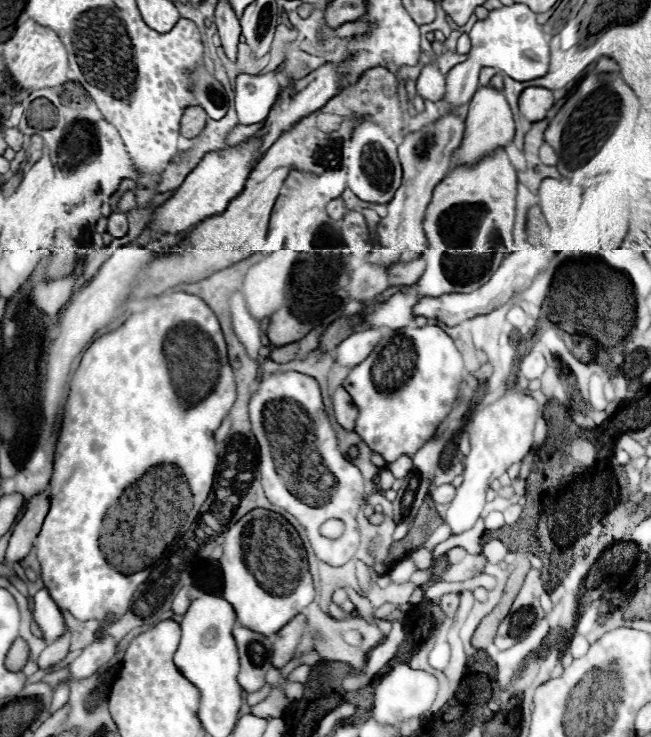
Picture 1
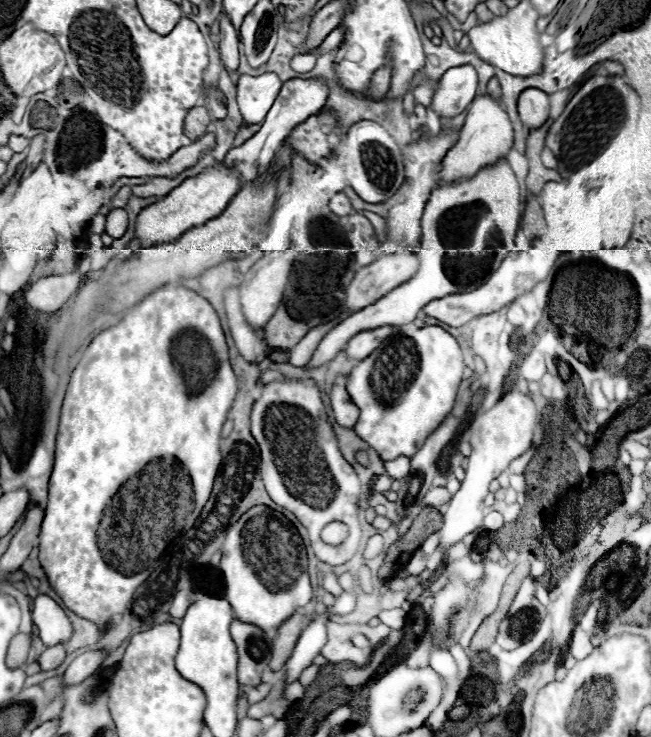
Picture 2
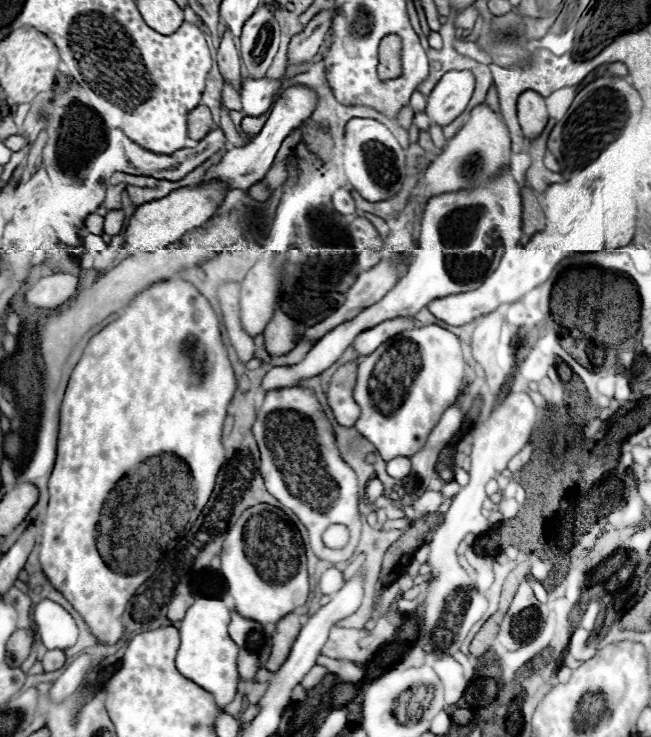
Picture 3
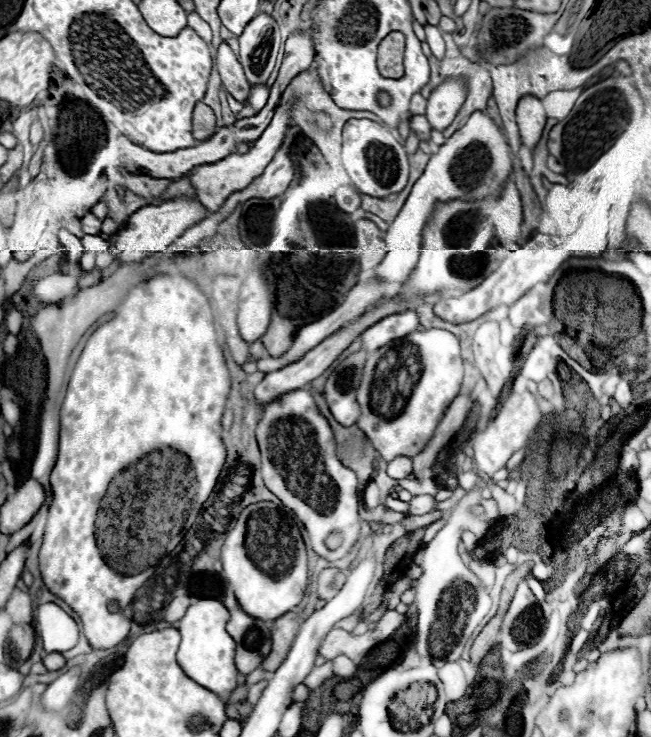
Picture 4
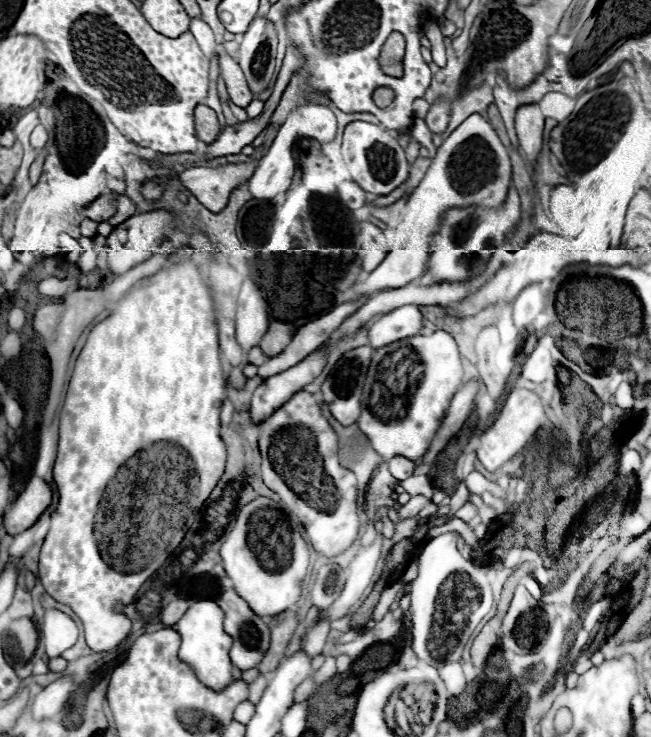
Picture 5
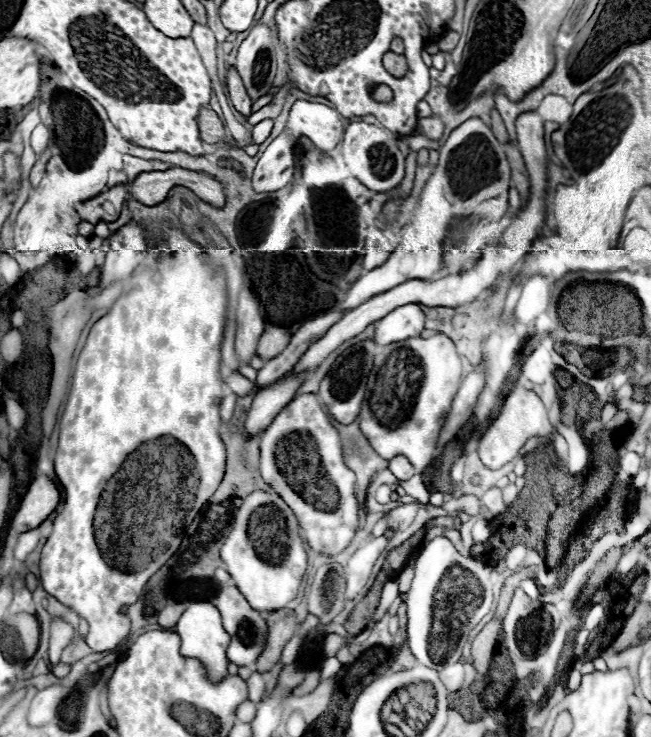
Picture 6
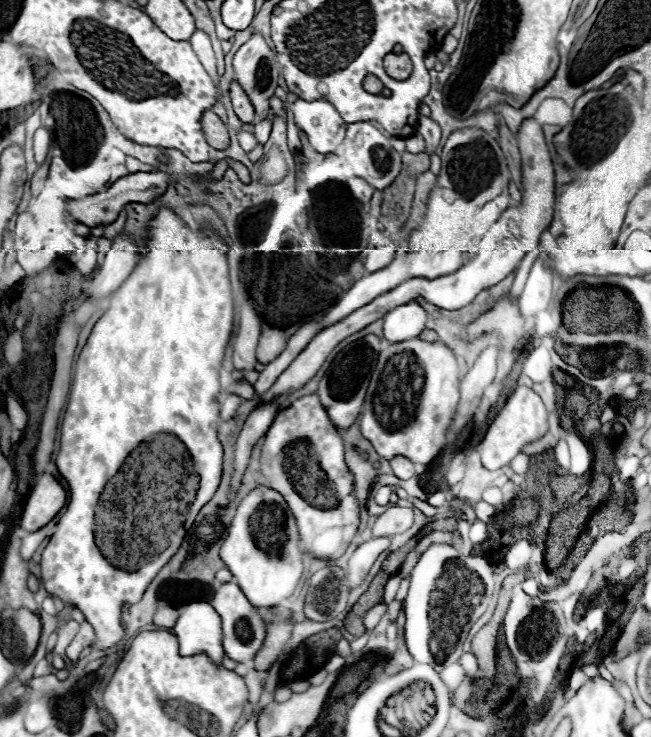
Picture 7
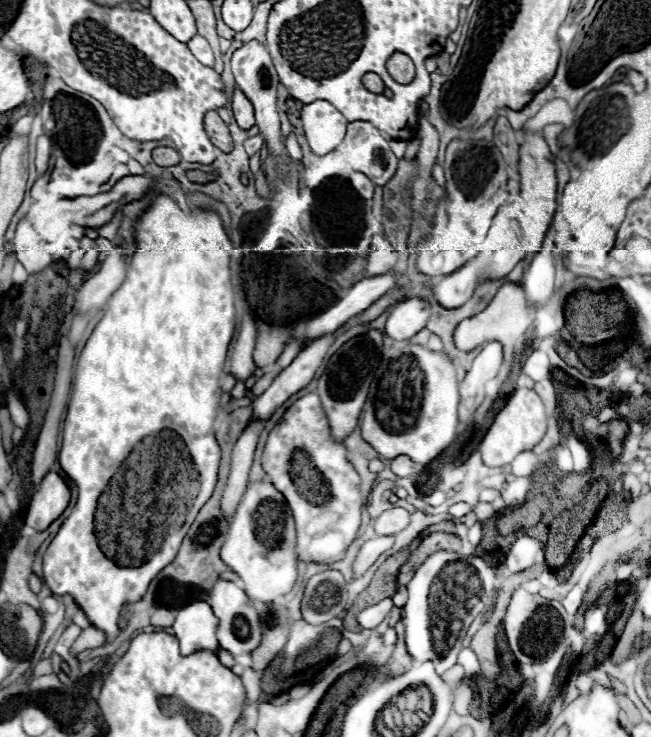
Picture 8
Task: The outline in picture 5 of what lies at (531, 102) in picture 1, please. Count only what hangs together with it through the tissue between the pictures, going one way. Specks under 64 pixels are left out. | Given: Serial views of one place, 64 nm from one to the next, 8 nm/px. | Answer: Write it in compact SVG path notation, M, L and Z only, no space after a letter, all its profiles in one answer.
M524 104L516 112L516 132L520 140L520 148L526 152L530 164L536 164L536 158L542 148L542 130L544 130L544 114L538 104Z

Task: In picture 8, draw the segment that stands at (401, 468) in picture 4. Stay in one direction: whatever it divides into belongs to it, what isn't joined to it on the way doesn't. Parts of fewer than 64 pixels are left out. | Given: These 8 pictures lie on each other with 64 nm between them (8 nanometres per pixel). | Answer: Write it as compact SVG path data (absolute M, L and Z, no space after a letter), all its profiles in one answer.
M396 456L396 458L392 460L392 472L394 472L396 476L400 476L400 478L412 476L414 470L416 470L416 464L414 464L408 456Z

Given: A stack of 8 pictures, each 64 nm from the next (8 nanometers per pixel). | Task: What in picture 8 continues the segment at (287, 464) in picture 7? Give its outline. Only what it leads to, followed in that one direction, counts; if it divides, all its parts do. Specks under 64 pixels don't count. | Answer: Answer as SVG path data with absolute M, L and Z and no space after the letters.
M316 392L298 398L270 430L262 468L280 490L296 520L296 554L304 562L332 564L344 558L360 526L360 478L346 460L346 448L332 438Z

